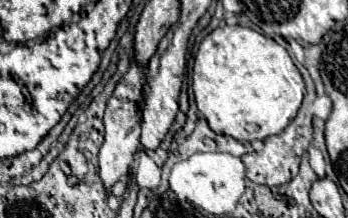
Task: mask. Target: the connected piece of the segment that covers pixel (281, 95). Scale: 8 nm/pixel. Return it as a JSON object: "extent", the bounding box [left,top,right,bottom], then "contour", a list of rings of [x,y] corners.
{"extent":[193,25,305,141],"contour":[[[223,25],[199,45],[193,65],[193,93],[197,109],[219,135],[255,141],[279,135],[295,119],[305,83],[285,47],[255,29]]]}

